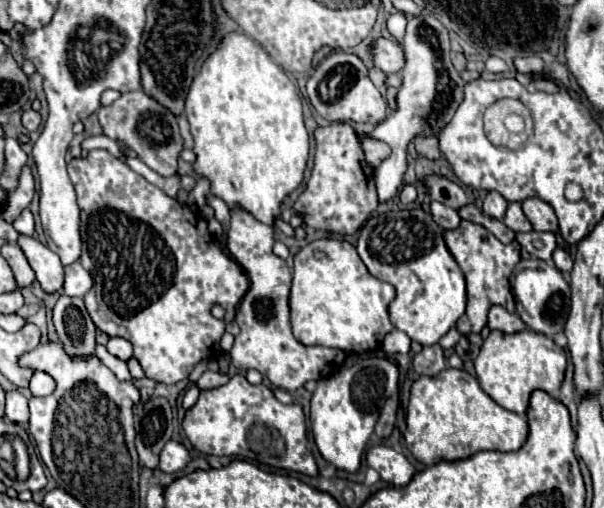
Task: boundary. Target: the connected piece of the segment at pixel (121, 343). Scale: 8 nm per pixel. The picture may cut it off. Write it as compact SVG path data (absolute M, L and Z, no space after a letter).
M119 336L109 338L107 350L109 350L113 356L121 358L121 360L127 360L127 358L133 356L133 346L131 346L131 342L127 342L125 338L119 338Z

